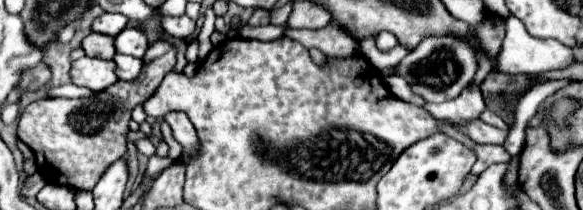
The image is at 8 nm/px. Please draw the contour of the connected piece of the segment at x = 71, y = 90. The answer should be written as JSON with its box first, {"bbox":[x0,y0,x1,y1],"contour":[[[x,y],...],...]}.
{"bbox":[48,84,94,98],"contour":[[[64,84],[64,86],[56,86],[56,88],[48,88],[48,96],[66,96],[66,98],[84,98],[90,96],[94,92],[86,90],[86,88],[78,88],[74,84]]]}

